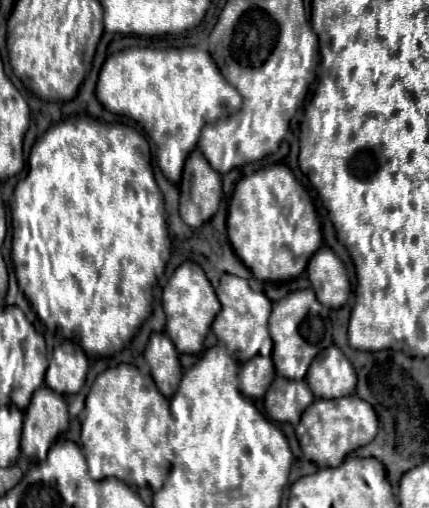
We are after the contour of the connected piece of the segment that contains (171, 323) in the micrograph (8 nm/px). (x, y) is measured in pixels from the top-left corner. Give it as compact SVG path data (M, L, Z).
M184 262L178 266L164 286L162 294L164 314L166 314L166 334L176 344L180 354L200 354L204 348L204 338L212 326L212 320L216 318L216 312L220 312L220 302L216 300L214 288L208 282L204 270L196 262Z

